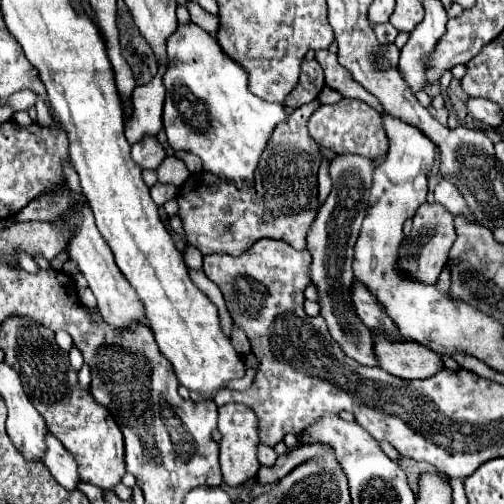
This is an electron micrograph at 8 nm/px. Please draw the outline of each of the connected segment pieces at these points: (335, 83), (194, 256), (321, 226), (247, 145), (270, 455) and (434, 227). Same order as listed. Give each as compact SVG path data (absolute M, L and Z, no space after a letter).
M319 49L319 51L315 51L315 59L323 67L323 71L325 71L325 83L331 89L335 89L337 93L341 93L343 97L361 99L367 105L371 105L373 109L377 109L379 113L383 111L383 107L377 103L377 99L371 97L359 83L355 83L355 79L351 77L351 73L347 73L347 69L343 69L337 63L337 55L335 53L331 53L329 49Z
M187 245L187 249L183 251L183 257L185 257L185 265L187 265L189 269L201 269L203 255L201 255L201 253L199 253L195 247Z
M335 157L331 161L329 173L333 179L333 189L327 201L319 207L315 225L307 235L307 249L313 257L311 263L311 281L319 287L319 305L321 315L325 317L331 335L339 341L341 349L359 361L361 365L375 367L375 355L371 353L371 331L359 321L349 297L349 283L353 281L353 245L357 241L361 221L365 217L365 209L369 205L369 189L371 189L371 173L375 165L363 157Z
M195 23L179 25L177 31L167 39L167 53L169 53L169 69L163 77L163 83L167 87L165 107L163 107L163 125L167 131L169 145L179 151L189 151L201 157L203 171L209 171L229 183L235 183L239 189L243 185L253 187L255 185L255 169L259 165L261 153L271 139L273 129L287 121L285 107L281 103L269 103L265 99L255 97L249 91L249 75L243 67L239 67L237 61L231 61L231 57L219 47L217 39L197 27Z
M259 443L257 459L259 459L259 463L261 463L261 465L269 465L269 467L271 467L271 465L275 463L275 459L277 459L277 453L275 453L271 447L267 447L267 445Z
M423 203L423 207L417 209L413 217L413 231L409 237L403 239L399 249L401 259L401 273L417 283L423 285L435 285L439 279L439 273L443 271L447 263L447 253L455 241L455 229L453 229L453 215L439 203Z

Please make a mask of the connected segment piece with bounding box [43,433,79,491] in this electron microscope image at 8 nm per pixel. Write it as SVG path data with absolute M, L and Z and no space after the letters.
M45 435L45 443L47 449L43 453L43 463L47 465L47 469L51 471L51 475L55 477L55 481L59 485L63 485L65 489L77 489L77 465L75 459L63 449L63 445L59 443L59 439L55 439L53 435Z

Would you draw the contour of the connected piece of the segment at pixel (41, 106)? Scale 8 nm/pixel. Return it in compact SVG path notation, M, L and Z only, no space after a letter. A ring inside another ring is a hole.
M37 97L35 107L37 107L37 123L39 123L41 127L51 127L55 121L53 121L53 117L51 117L51 111L49 111L47 103L43 103L43 99Z

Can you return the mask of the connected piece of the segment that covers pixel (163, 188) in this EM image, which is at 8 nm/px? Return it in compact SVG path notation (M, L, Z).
M155 183L151 187L151 197L155 201L157 207L161 207L163 203L167 203L169 199L175 199L179 193L179 189L175 185L161 185L161 183Z

